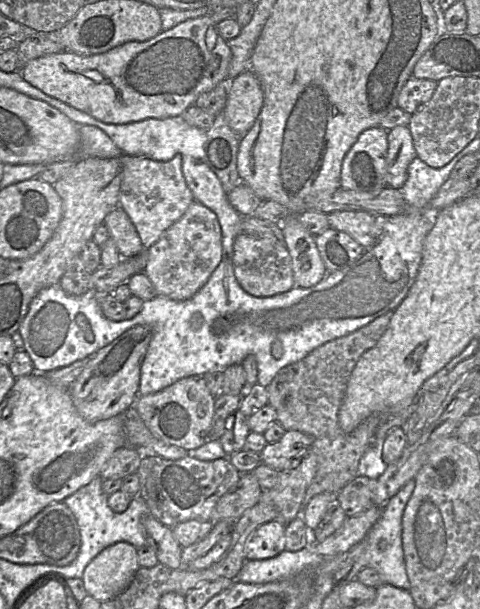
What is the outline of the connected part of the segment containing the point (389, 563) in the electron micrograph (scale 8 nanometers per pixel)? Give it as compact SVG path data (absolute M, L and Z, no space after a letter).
M410 480L381 509L379 519L367 532L365 550L359 558L359 566L371 567L379 572L386 584L409 591L410 582L406 572L402 546L402 517L404 509L414 491L415 481Z

